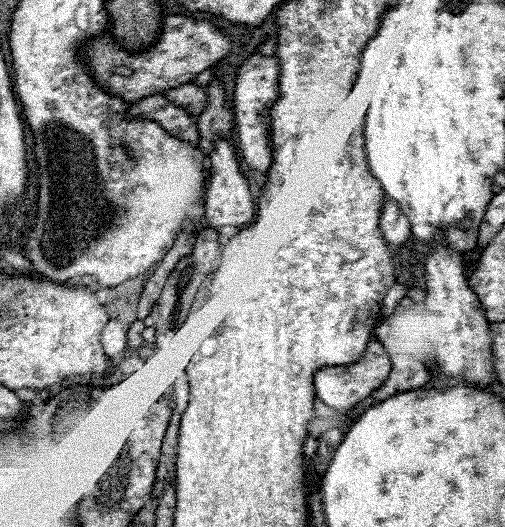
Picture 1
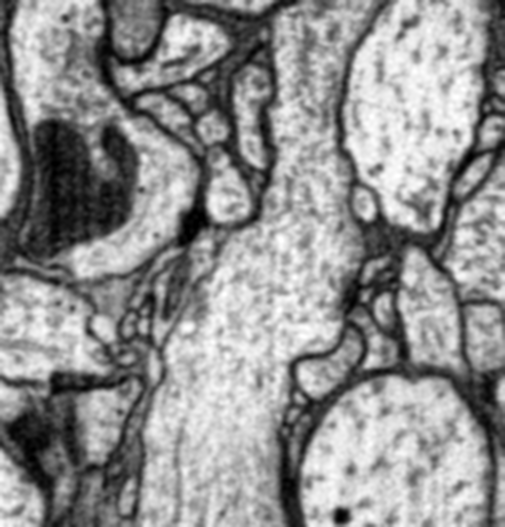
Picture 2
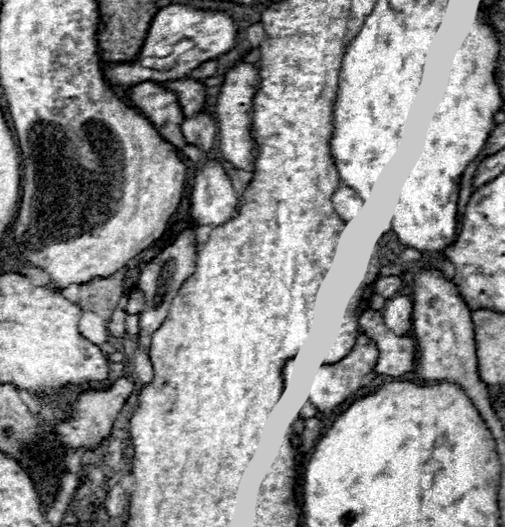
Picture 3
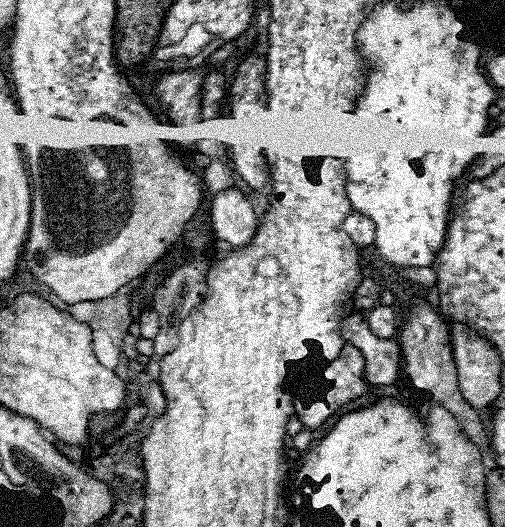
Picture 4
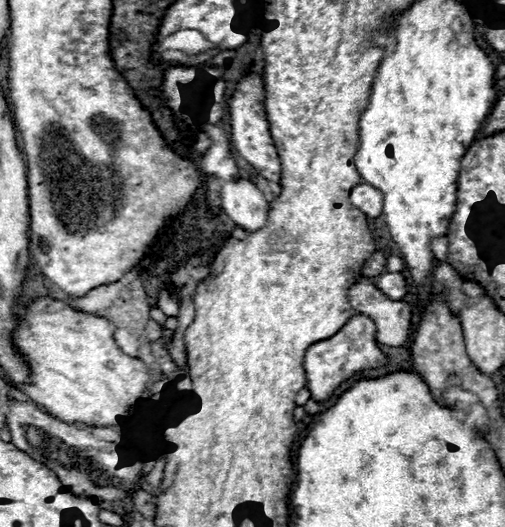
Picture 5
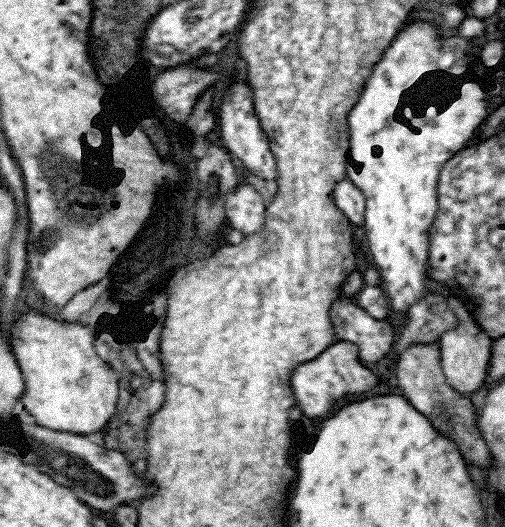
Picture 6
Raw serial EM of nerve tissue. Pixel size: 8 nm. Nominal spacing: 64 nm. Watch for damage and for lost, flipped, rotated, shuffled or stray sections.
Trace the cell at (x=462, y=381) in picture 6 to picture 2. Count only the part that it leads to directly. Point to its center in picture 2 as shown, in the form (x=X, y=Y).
(x=487, y=349)

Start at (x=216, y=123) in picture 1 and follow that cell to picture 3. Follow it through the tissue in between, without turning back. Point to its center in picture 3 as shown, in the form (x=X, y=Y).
(x=199, y=132)

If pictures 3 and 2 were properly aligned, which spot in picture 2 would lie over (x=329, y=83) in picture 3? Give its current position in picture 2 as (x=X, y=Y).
(x=336, y=86)

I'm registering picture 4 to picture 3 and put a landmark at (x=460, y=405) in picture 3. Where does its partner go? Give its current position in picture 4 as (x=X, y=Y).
(x=446, y=420)

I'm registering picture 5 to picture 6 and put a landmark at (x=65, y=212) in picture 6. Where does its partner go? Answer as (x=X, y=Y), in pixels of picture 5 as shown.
(x=67, y=210)

